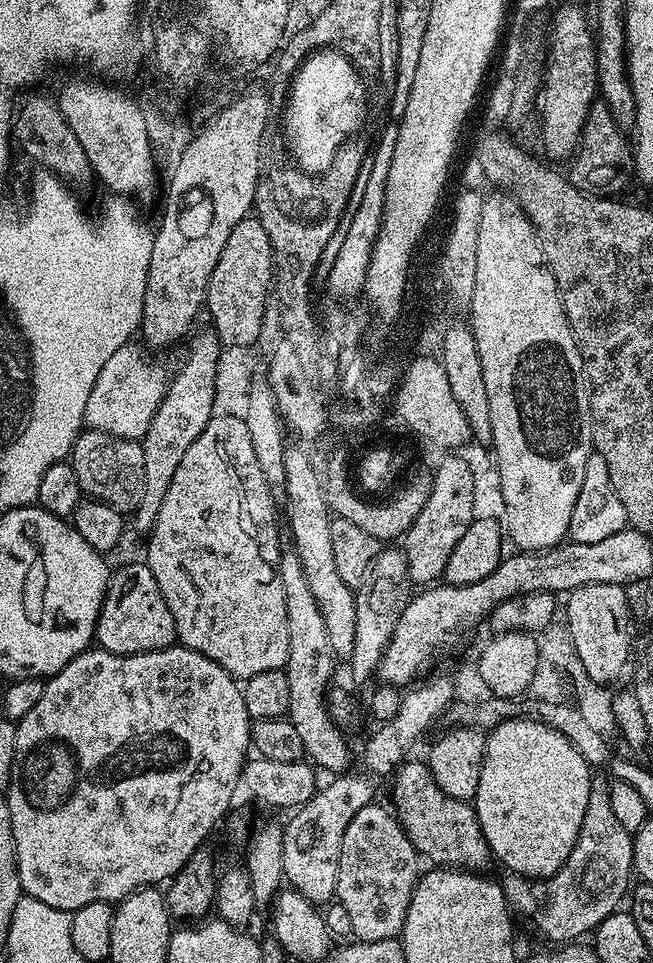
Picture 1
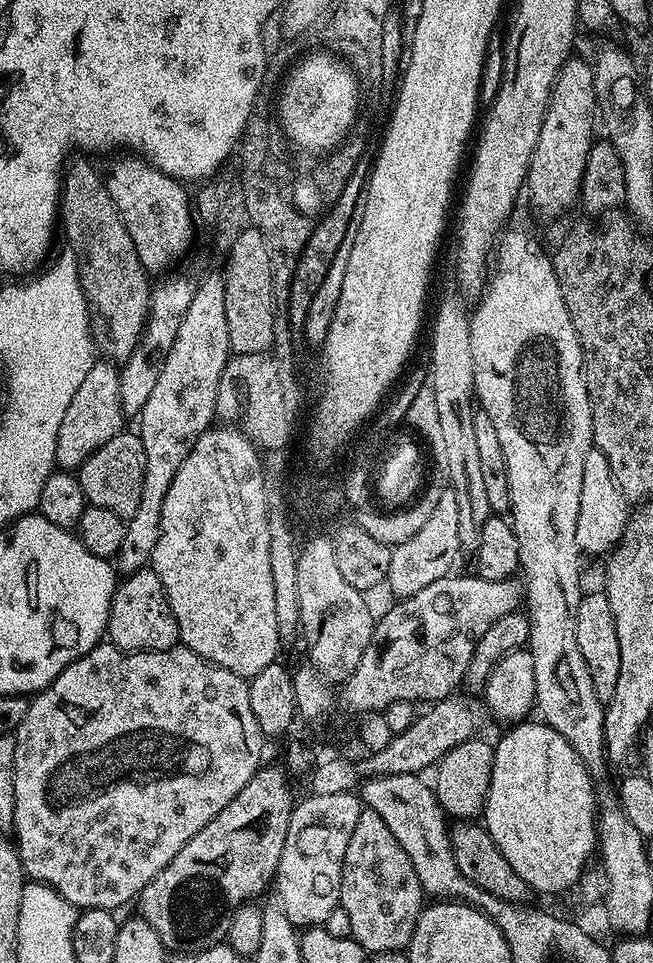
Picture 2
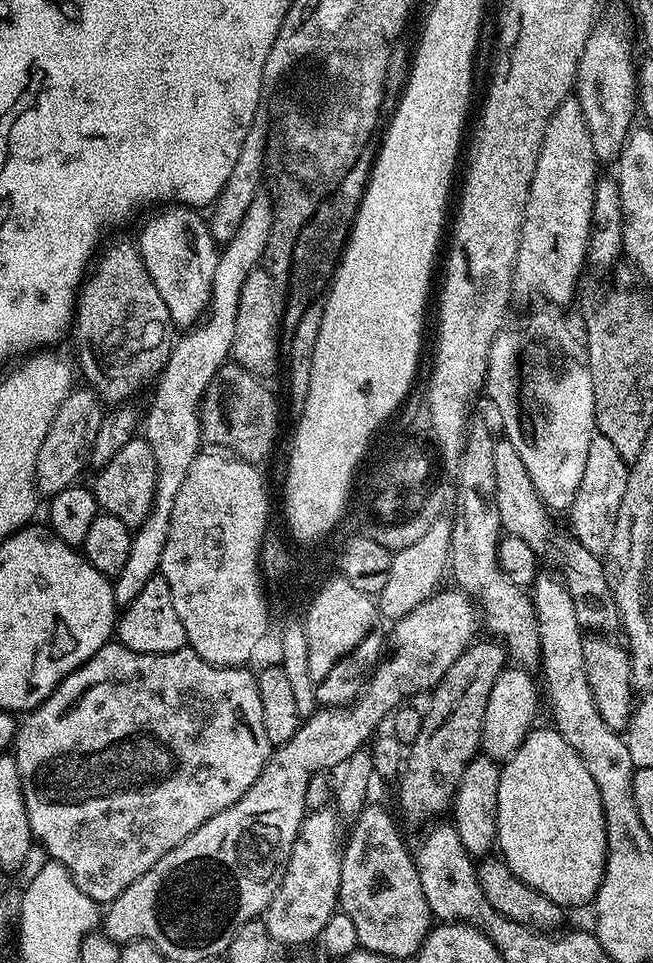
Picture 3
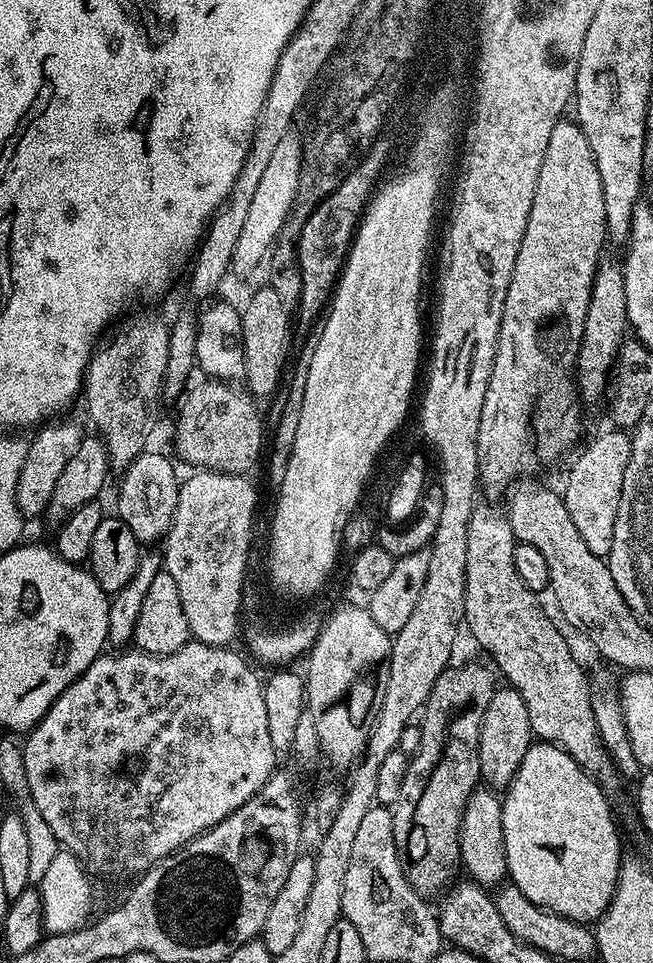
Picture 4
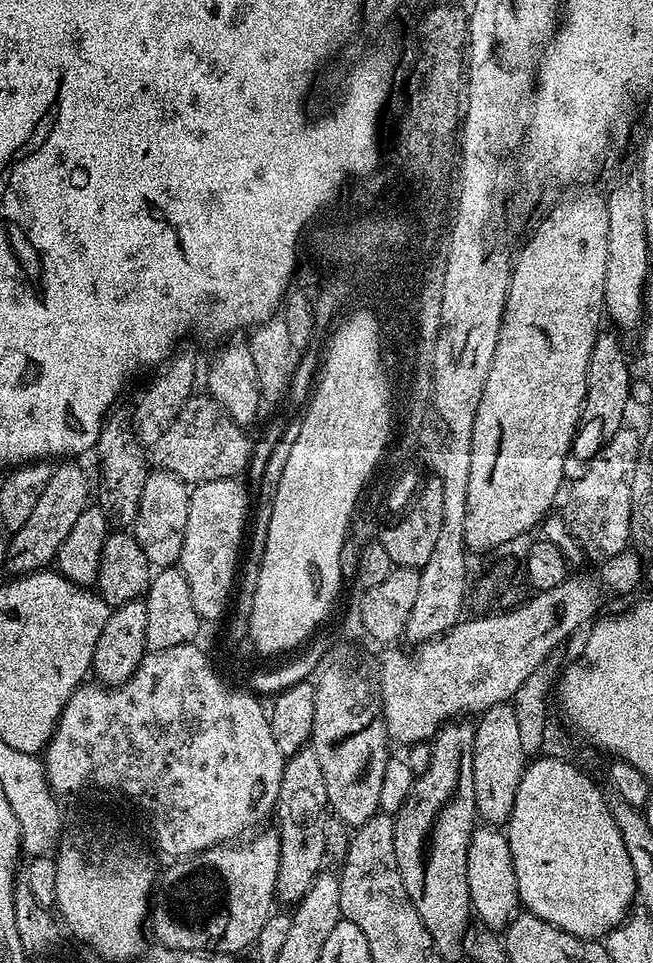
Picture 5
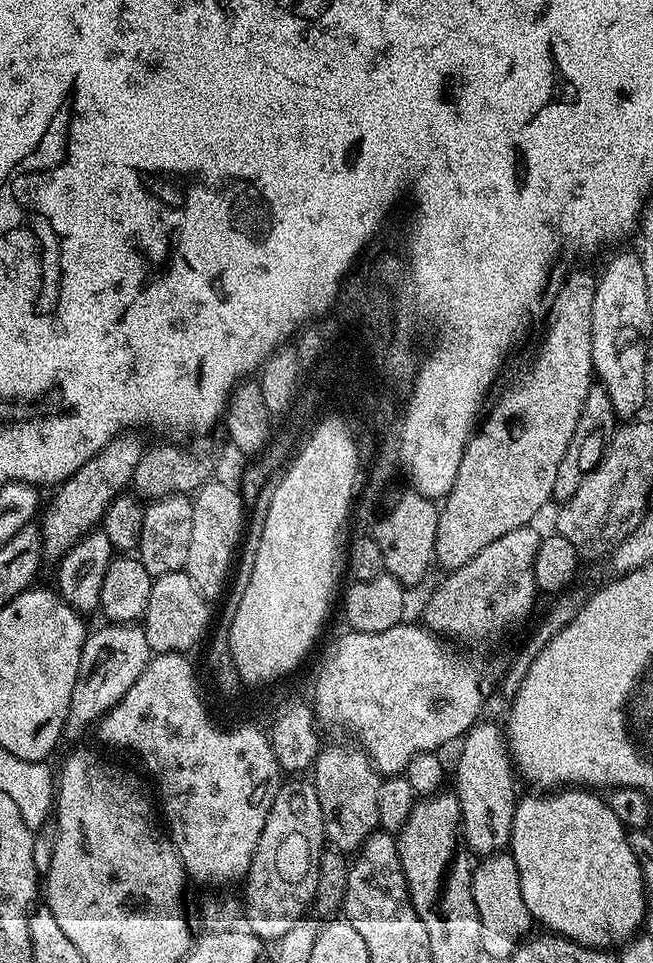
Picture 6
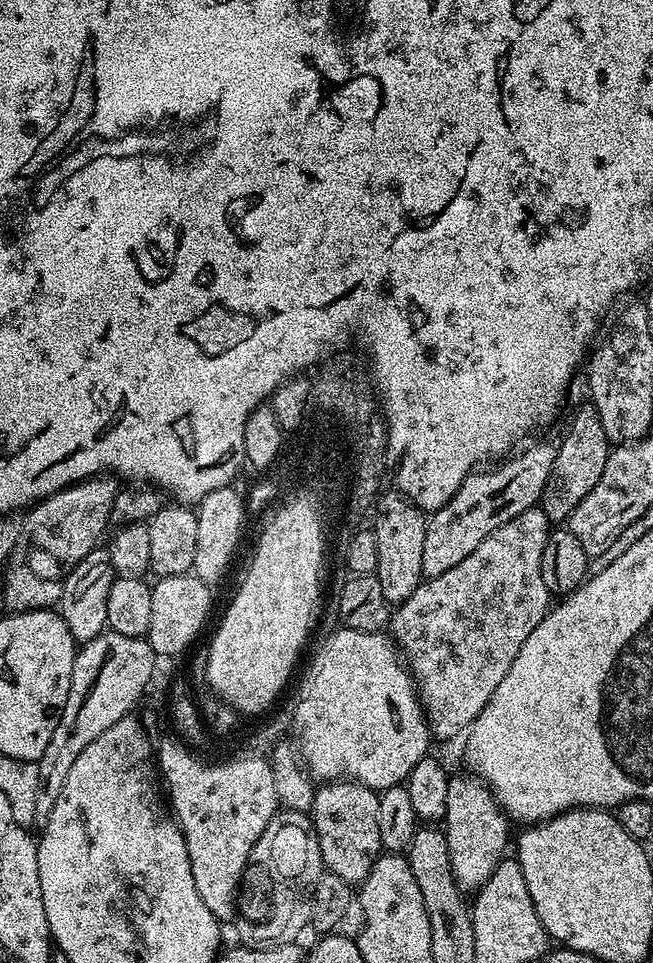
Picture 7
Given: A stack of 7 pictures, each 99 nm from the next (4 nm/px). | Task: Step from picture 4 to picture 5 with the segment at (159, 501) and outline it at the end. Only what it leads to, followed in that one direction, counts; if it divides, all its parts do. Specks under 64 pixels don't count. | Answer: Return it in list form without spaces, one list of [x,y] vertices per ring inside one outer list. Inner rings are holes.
[[[149,471],[142,486],[142,498],[138,502],[136,523],[130,531],[136,537],[142,554],[146,554],[153,569],[173,567],[182,554],[182,538],[186,538],[186,514],[188,513],[189,485],[173,472]]]

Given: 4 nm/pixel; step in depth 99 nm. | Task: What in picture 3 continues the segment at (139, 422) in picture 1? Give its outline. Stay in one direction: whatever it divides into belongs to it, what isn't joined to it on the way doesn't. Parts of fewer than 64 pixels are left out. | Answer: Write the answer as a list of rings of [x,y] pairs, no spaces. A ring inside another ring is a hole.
[[[87,386],[77,387],[58,406],[58,414],[54,414],[54,422],[50,422],[50,430],[46,430],[46,439],[42,442],[42,450],[38,450],[36,463],[36,491],[41,497],[51,498],[81,478],[80,471],[89,463],[94,438],[98,438],[98,426],[102,426],[102,418],[106,411],[99,396]]]

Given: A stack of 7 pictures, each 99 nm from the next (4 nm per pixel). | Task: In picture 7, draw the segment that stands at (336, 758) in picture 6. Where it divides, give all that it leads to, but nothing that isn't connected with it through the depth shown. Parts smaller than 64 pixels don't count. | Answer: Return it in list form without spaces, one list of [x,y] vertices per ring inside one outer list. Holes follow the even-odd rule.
[[[337,780],[317,787],[316,796],[312,799],[311,820],[316,830],[318,846],[321,847],[323,867],[338,875],[351,886],[359,886],[370,874],[376,859],[382,855],[378,838],[378,806],[380,796],[377,789],[357,784],[355,780]]]

